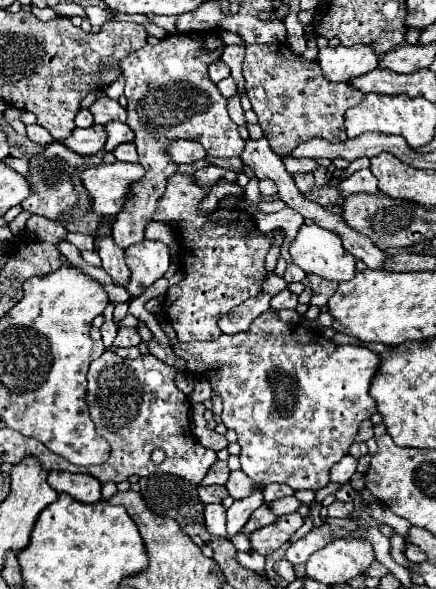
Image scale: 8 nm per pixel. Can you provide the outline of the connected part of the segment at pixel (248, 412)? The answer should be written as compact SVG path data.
M267 310L267 314L261 314L259 318L255 318L255 322L251 324L251 328L247 332L239 332L239 334L233 334L233 336L221 336L219 340L213 340L213 342L177 342L173 344L173 352L177 356L181 356L185 362L187 362L187 370L197 376L205 376L213 390L221 394L221 400L223 400L223 412L221 412L221 420L227 428L235 430L237 436L239 436L239 446L241 446L241 470L255 482L259 482L259 490L255 490L255 494L251 498L245 498L245 500L235 500L233 506L227 510L227 538L233 538L235 534L239 534L243 530L243 526L247 524L249 516L261 506L261 500L263 500L263 494L261 490L267 486L267 484L273 484L273 482L283 482L283 484L289 484L293 490L319 490L323 486L329 484L329 470L335 462L339 462L347 452L349 452L349 446L353 444L355 440L355 434L357 434L357 428L363 420L371 418L375 412L377 412L377 402L371 398L369 394L369 388L371 388L371 382L375 378L375 372L379 368L379 362L381 362L381 356L373 350L369 350L367 346L359 346L355 344L355 348L351 346L335 346L329 338L325 340L317 340L317 342L309 342L309 330L303 328L301 324L283 324L273 310Z

